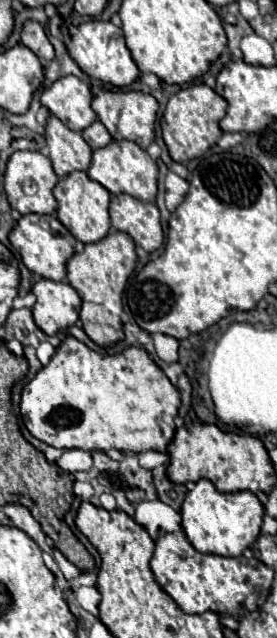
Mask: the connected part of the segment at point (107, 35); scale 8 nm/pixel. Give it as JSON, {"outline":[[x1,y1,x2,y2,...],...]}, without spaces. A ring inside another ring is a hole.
{"outline":[[90,20,80,24,80,32,70,36,70,42,66,44,68,54,72,60,92,78,108,82,112,86,128,86,138,76,138,66,134,64,130,50,126,48,124,34,120,26,114,26,112,22,104,20]]}

